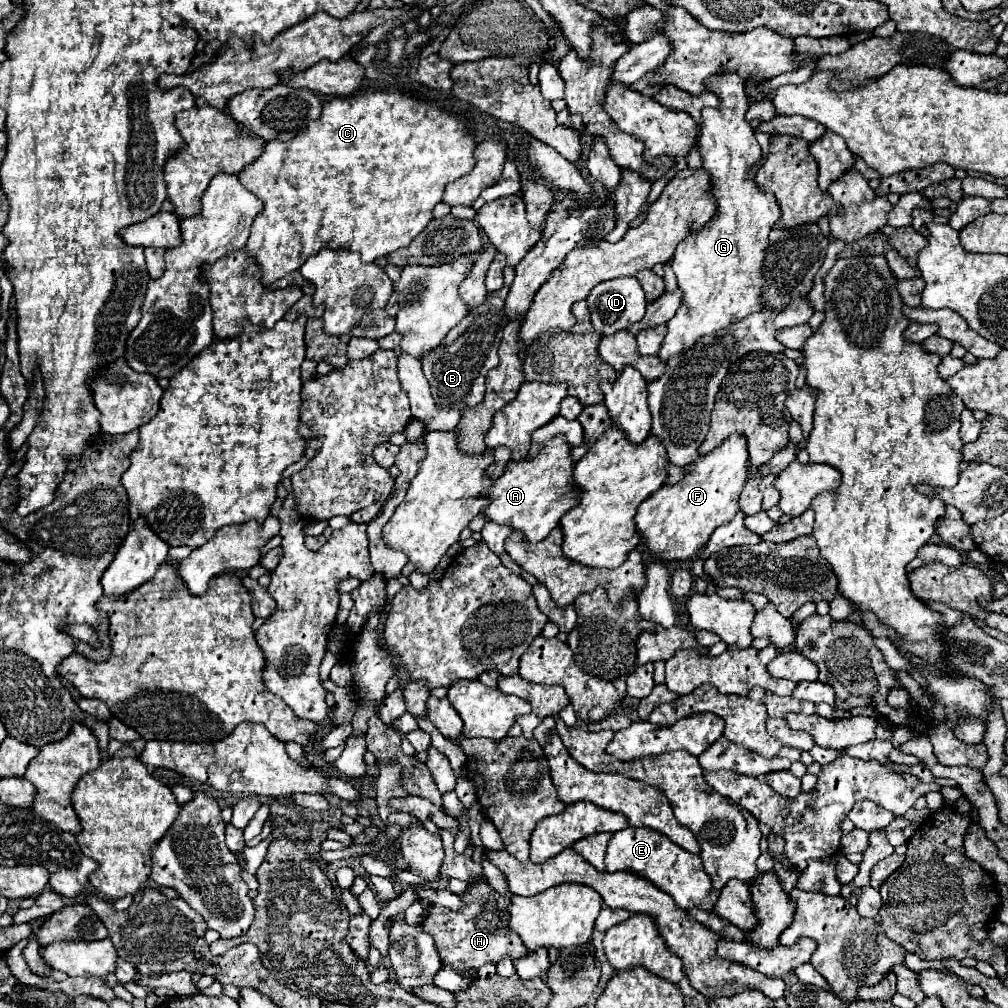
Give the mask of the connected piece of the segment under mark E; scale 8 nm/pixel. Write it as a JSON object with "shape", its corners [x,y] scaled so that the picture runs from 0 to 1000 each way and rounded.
{"shape":[[[621,821],[611,827],[607,827],[603,845],[601,845],[601,863],[603,865],[615,865],[625,863],[629,867],[635,867],[637,871],[645,873],[655,883],[663,885],[669,895],[679,901],[696,901],[706,903],[712,893],[712,883],[706,879],[696,853],[692,847],[685,847],[683,843],[671,839],[663,829],[647,823],[647,821]]]}

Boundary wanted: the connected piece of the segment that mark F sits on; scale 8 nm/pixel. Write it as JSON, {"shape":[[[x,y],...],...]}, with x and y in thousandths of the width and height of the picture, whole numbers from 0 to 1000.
{"shape":[[[736,431],[722,433],[710,446],[679,462],[679,474],[669,482],[657,482],[637,498],[631,508],[631,520],[645,550],[653,556],[683,556],[700,538],[706,528],[724,518],[734,506],[732,492],[742,476],[742,440]]]}

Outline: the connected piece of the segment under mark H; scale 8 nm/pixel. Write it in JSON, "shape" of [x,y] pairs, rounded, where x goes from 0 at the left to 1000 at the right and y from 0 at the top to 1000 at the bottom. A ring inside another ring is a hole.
{"shape":[[[480,869],[480,875],[464,875],[464,883],[460,885],[460,903],[440,903],[440,899],[429,899],[425,911],[419,915],[419,921],[429,927],[438,956],[446,956],[454,964],[460,964],[464,960],[476,960],[482,954],[492,956],[500,950],[512,952],[524,946],[516,929],[512,929],[504,919],[504,895],[506,893],[494,887]]]}

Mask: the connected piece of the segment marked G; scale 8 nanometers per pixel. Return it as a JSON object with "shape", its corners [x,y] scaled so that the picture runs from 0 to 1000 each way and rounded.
{"shape":[[[716,69],[714,73],[702,75],[698,85],[704,91],[710,91],[710,95],[714,97],[712,107],[696,109],[696,123],[694,123],[694,137],[692,137],[694,155],[698,161],[696,165],[704,173],[704,192],[710,198],[710,214],[696,226],[685,228],[683,236],[679,236],[673,242],[671,252],[667,256],[667,268],[671,270],[673,284],[679,290],[679,300],[673,306],[671,313],[667,317],[663,317],[663,331],[661,331],[657,345],[653,349],[653,353],[657,357],[663,357],[665,353],[687,345],[696,333],[708,331],[710,327],[720,325],[726,319],[734,319],[734,315],[756,308],[756,294],[754,294],[756,284],[758,284],[756,258],[758,258],[758,250],[762,246],[762,230],[776,214],[768,192],[756,190],[748,181],[746,167],[756,157],[756,147],[750,141],[744,121],[740,119],[742,97],[738,91],[738,77],[734,77],[726,69]]]}

